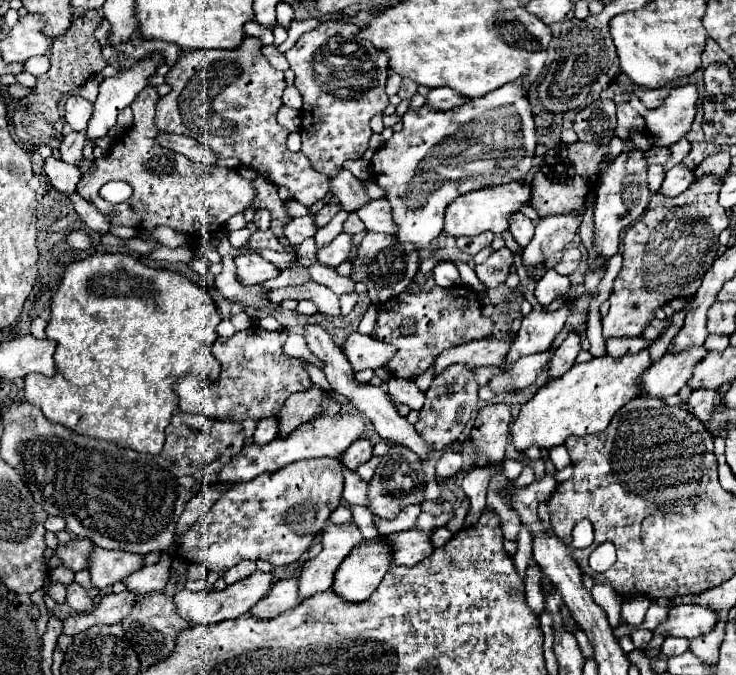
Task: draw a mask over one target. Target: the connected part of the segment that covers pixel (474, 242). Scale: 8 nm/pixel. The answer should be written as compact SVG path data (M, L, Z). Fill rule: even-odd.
M484 232L484 234L472 236L472 238L462 236L462 238L458 238L458 248L460 248L462 252L470 254L470 256L476 256L482 248L486 248L486 246L492 244L492 238L494 238L492 232Z

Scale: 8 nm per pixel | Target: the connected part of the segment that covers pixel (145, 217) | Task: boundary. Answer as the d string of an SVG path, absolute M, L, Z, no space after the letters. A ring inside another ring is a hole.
M146 86L136 96L130 106L134 112L132 128L110 146L104 158L96 160L96 172L82 176L76 192L84 200L92 202L102 214L110 216L112 226L142 226L142 230L168 226L182 234L196 234L206 228L222 228L230 216L250 208L258 192L252 182L242 178L232 168L196 164L174 150L158 146L158 128L152 122L158 98L160 96L154 86ZM110 180L128 182L134 188L134 194L124 204L106 202L98 190Z

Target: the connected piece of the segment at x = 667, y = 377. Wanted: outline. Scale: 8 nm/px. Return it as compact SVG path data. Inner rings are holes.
M692 346L678 354L668 352L662 360L654 362L646 374L642 374L642 386L646 386L646 394L642 394L642 398L668 398L678 394L692 378L694 366L702 362L706 354L706 346Z

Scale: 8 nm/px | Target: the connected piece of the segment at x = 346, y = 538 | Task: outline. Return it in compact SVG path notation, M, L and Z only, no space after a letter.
M354 522L350 524L326 524L322 530L322 552L308 560L302 566L302 574L298 578L300 596L310 598L316 592L324 592L332 588L334 572L340 562L350 554L352 548L364 542L362 532Z

